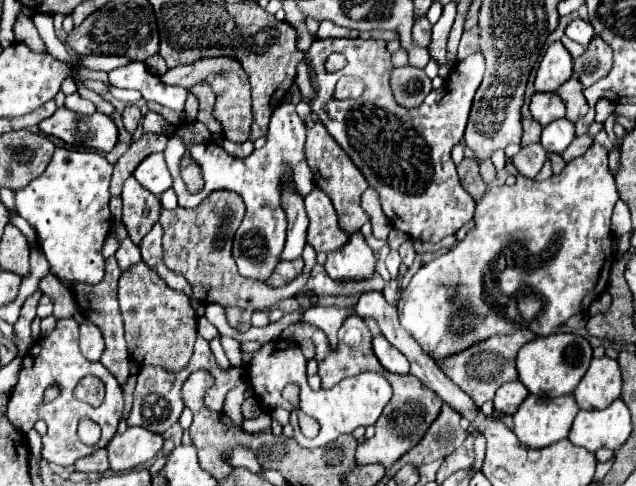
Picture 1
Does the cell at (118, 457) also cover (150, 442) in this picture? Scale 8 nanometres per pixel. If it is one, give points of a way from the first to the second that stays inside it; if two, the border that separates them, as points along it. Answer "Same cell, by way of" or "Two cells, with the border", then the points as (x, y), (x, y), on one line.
Same cell, by way of (133, 458)

